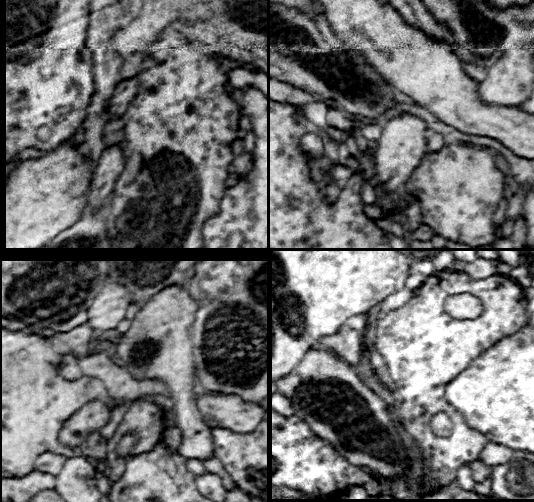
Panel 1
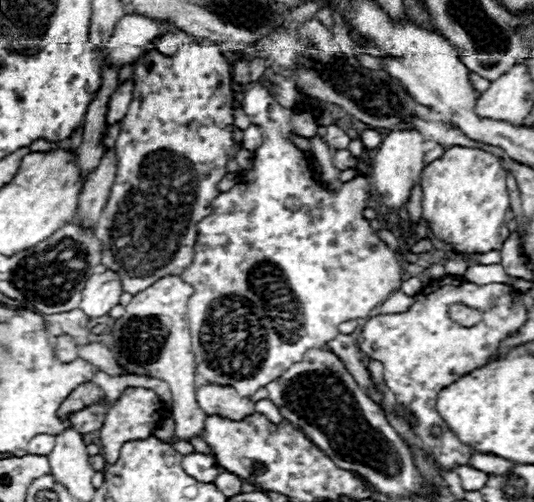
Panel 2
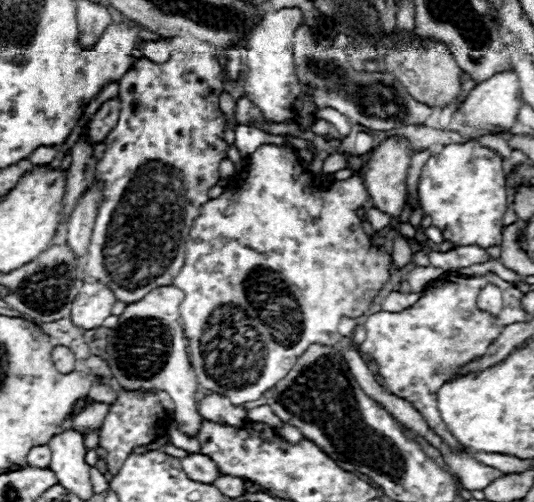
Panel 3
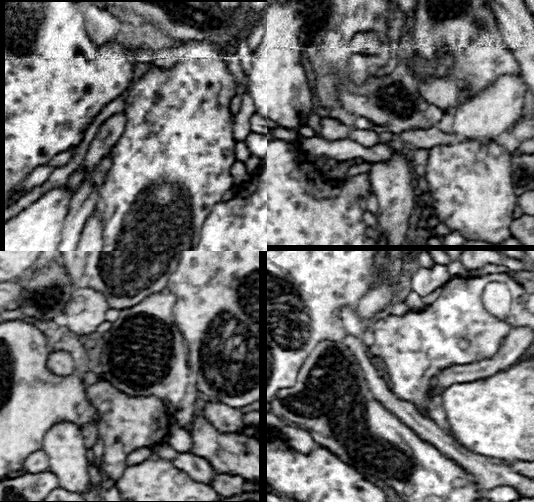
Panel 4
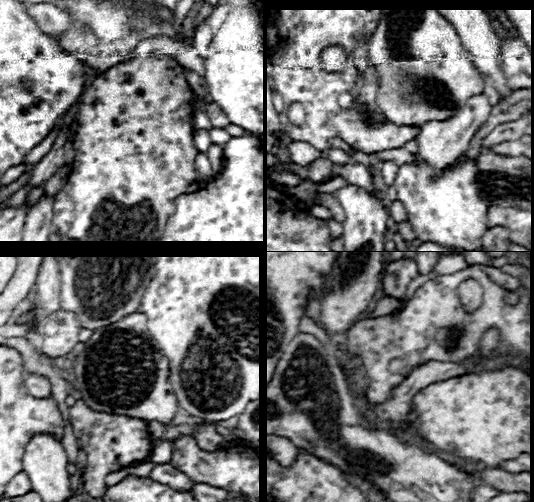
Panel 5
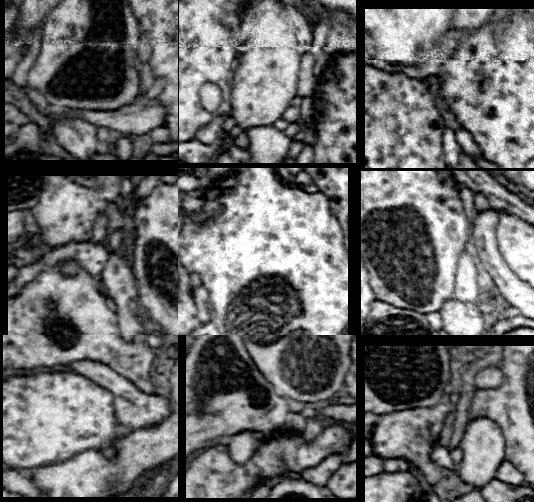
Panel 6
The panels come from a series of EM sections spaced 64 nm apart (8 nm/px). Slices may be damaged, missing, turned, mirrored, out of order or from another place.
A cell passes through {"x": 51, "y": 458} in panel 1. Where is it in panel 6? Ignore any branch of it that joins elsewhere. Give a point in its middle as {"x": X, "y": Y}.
{"x": 506, "y": 473}

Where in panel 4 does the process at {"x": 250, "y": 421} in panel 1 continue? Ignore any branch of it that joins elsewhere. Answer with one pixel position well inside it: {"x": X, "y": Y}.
{"x": 224, "y": 418}

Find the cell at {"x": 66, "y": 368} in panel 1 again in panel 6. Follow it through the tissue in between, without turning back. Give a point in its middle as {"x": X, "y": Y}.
{"x": 490, "y": 378}

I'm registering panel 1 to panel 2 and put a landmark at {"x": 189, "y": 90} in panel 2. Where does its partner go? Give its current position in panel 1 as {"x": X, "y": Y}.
{"x": 186, "y": 93}

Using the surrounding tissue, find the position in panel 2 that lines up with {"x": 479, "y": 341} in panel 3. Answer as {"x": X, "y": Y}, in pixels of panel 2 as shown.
{"x": 479, "y": 345}

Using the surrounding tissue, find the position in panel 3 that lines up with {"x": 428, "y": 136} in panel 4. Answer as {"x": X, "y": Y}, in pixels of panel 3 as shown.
{"x": 422, "y": 140}

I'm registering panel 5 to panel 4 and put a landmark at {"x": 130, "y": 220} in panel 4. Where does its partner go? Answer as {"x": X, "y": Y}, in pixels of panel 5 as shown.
{"x": 96, "y": 218}

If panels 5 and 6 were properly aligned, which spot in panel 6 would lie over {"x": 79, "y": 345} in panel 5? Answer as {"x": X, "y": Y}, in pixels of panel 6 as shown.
{"x": 437, "y": 327}

